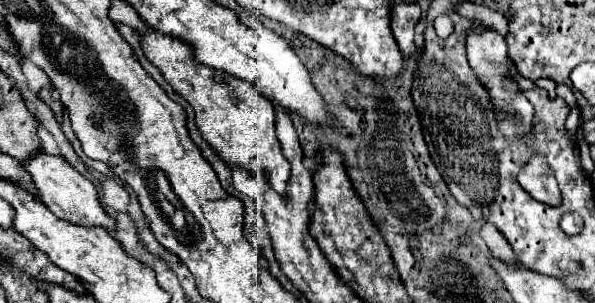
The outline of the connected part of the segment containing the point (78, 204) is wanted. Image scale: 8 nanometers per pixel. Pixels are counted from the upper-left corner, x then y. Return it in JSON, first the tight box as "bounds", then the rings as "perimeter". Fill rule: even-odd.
{"bounds":[21,147,115,231],"perimeter":[[[41,147],[35,153],[31,153],[21,165],[29,173],[31,183],[37,189],[37,197],[59,219],[67,219],[67,221],[79,223],[79,225],[99,225],[105,229],[109,227],[111,231],[115,229],[115,221],[111,217],[107,217],[107,213],[103,211],[103,207],[97,199],[97,189],[93,187],[93,183],[89,179],[85,179],[67,159],[63,159],[59,155],[51,155]]]}

